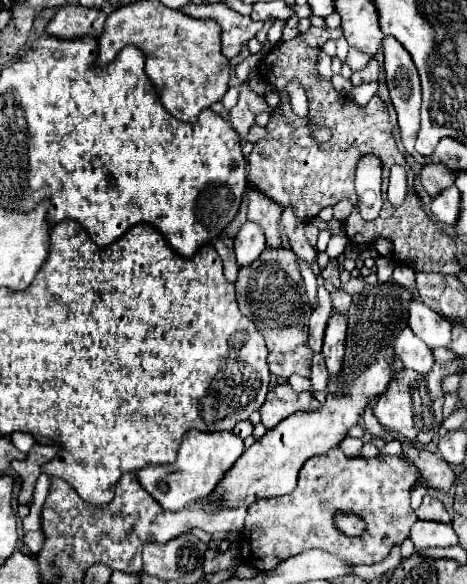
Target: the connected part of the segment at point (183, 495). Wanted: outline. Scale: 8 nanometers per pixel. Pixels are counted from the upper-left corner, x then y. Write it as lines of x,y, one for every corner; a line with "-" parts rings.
189,430
183,436
181,450
179,450
179,470
169,472
167,466
145,466
137,472
137,478
141,486
165,508
165,510
181,510
189,502
207,498
219,478
237,462
237,458
243,454
245,446
239,436
233,432
199,432

